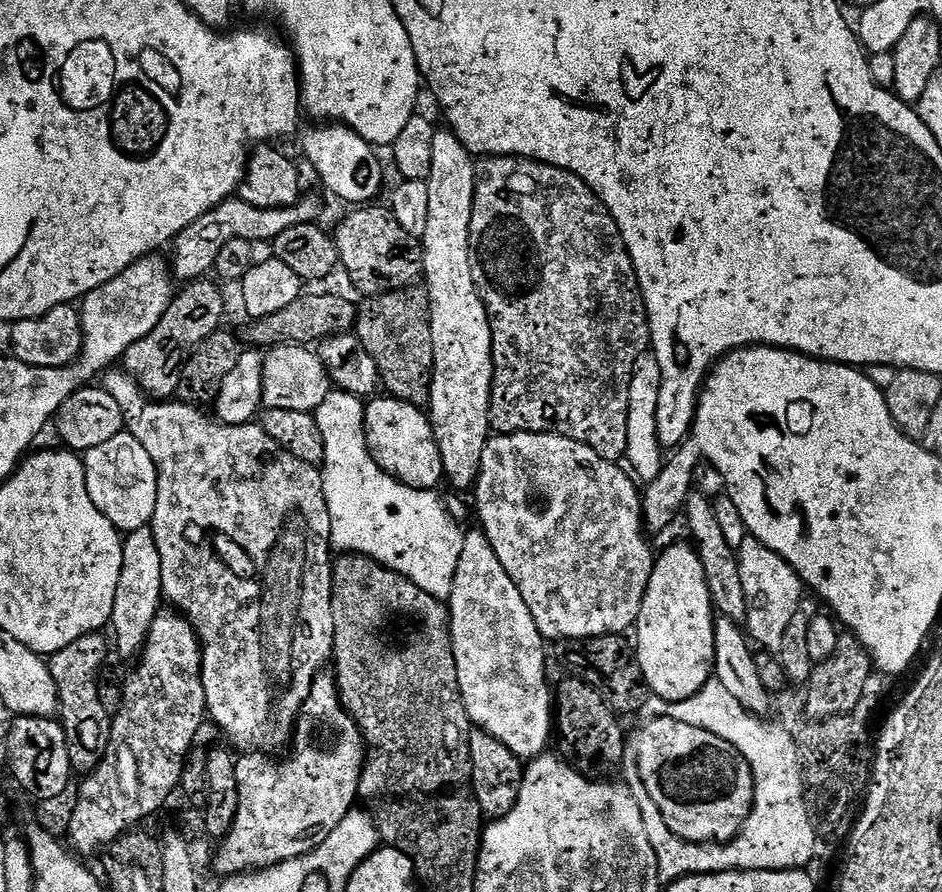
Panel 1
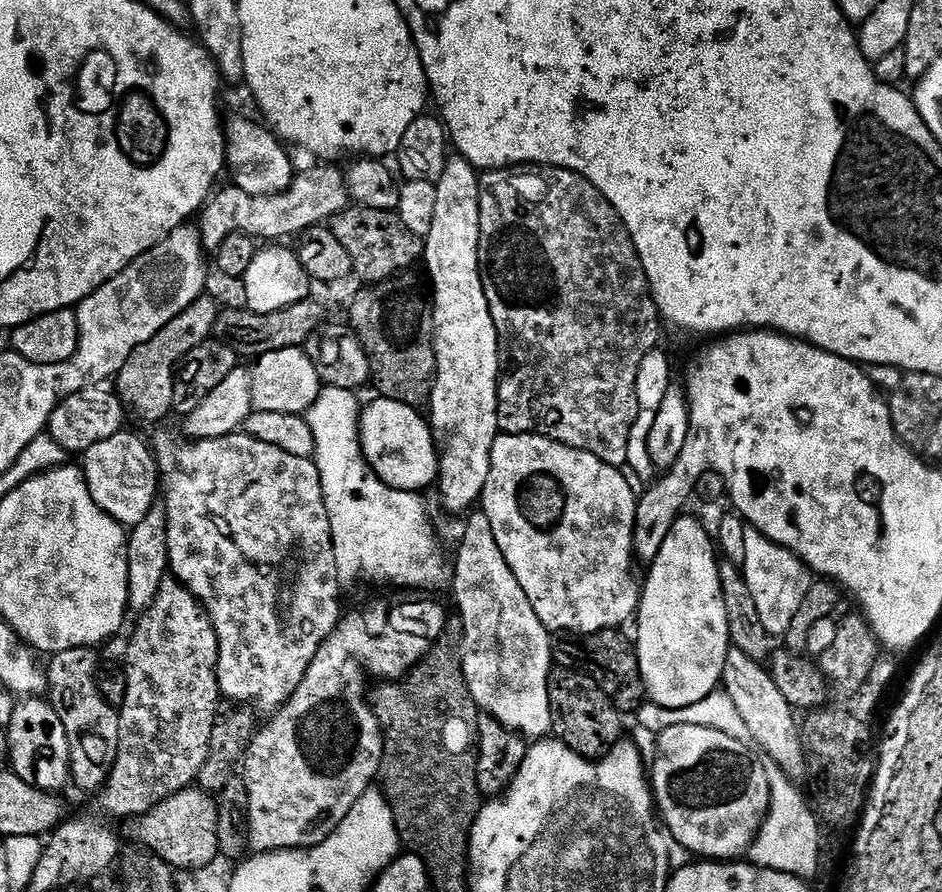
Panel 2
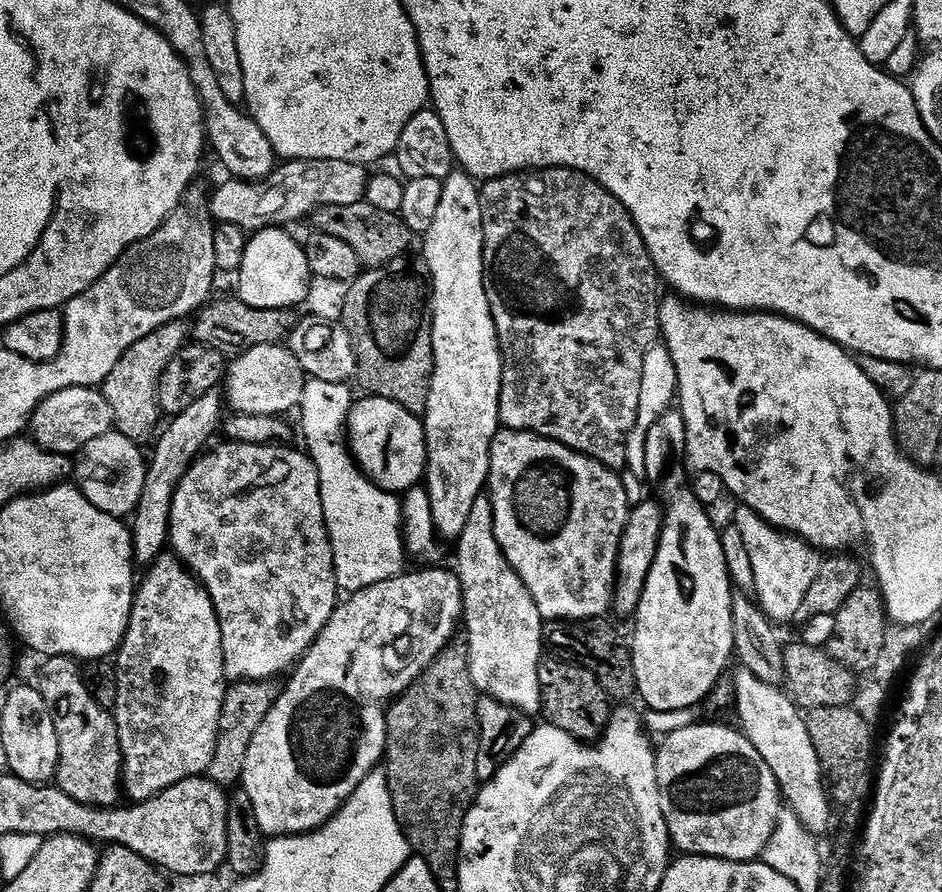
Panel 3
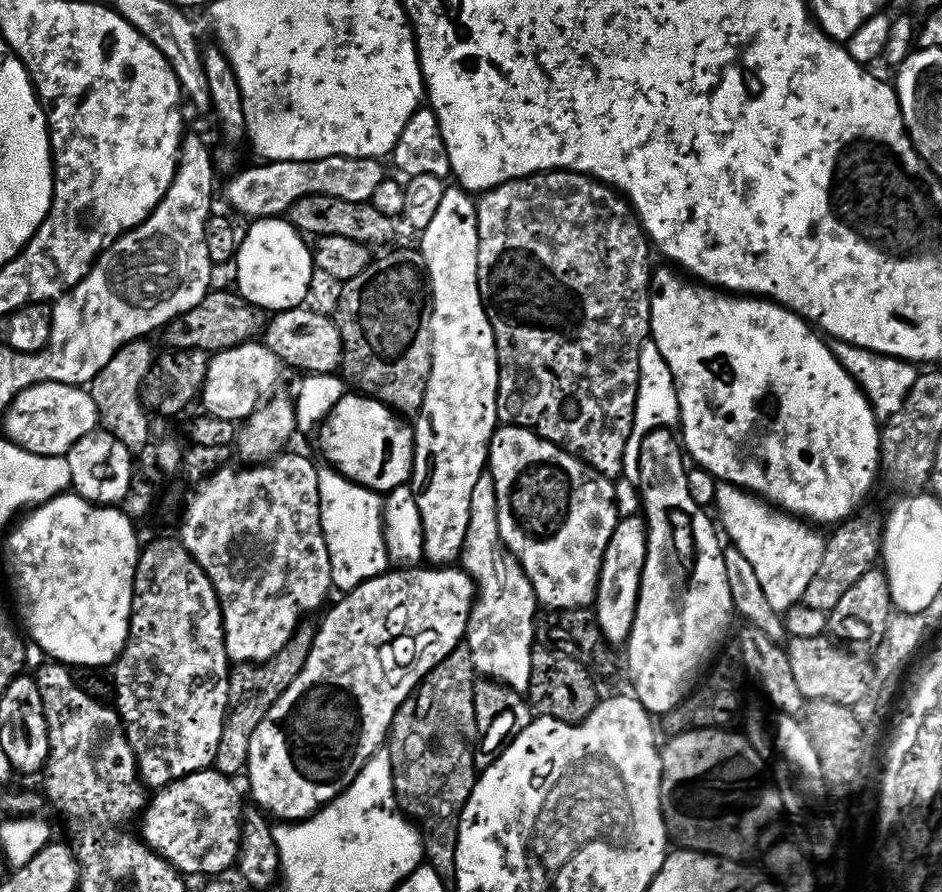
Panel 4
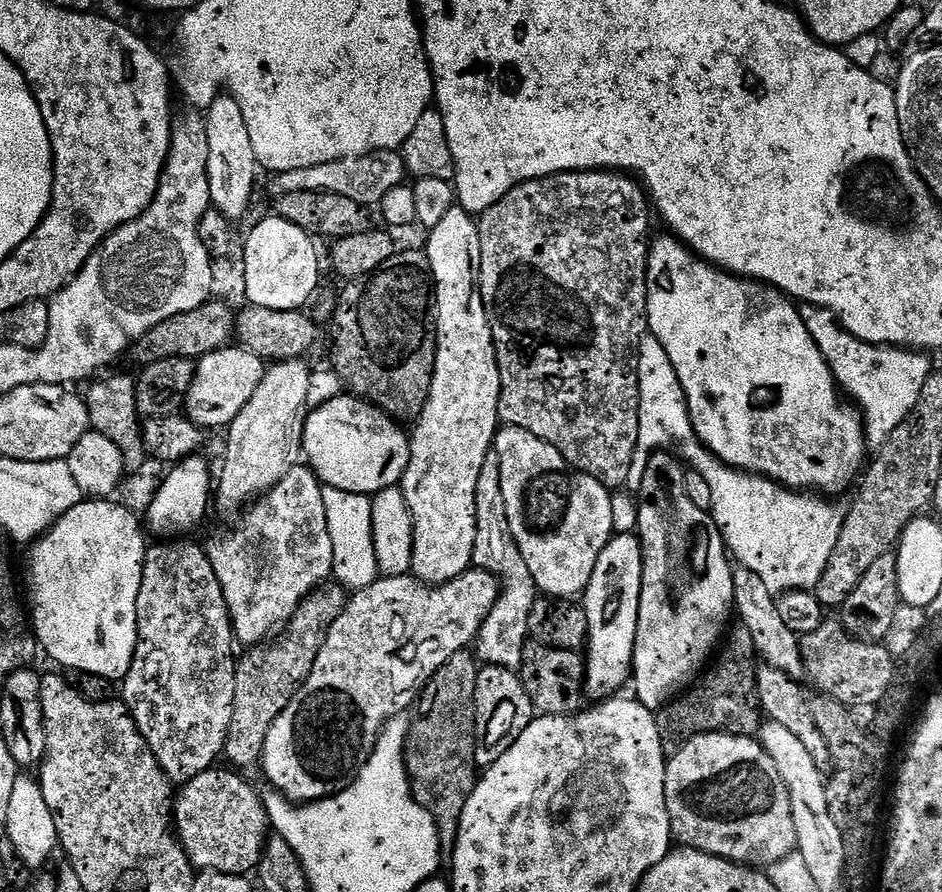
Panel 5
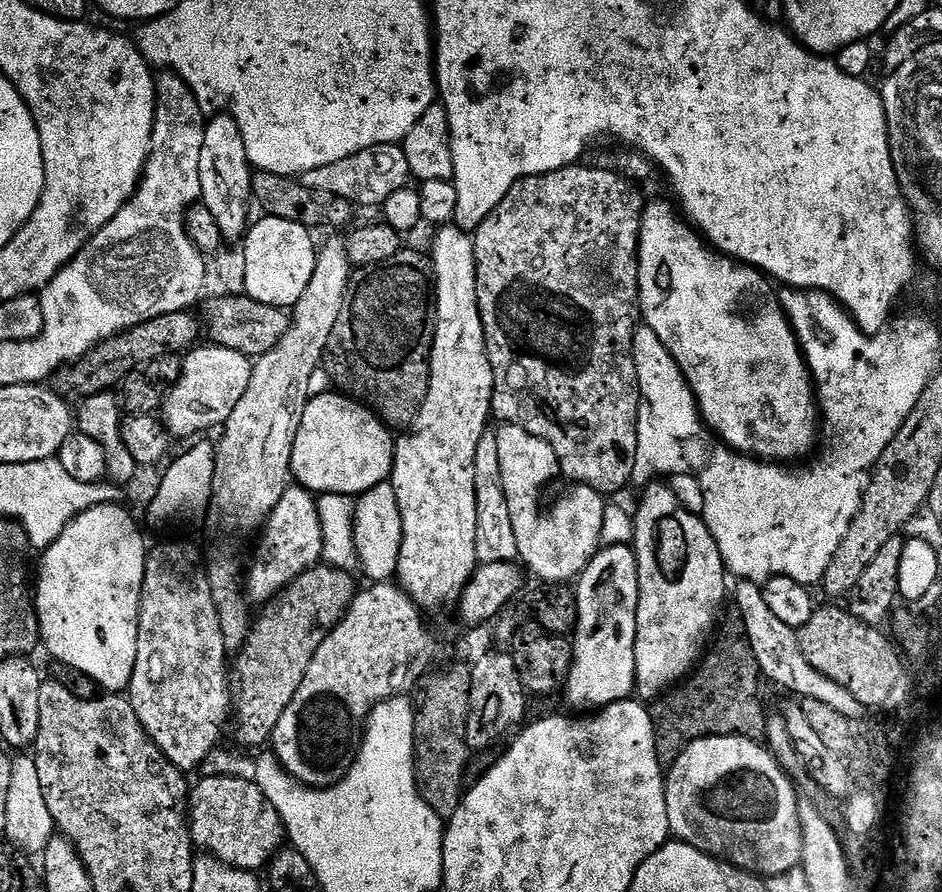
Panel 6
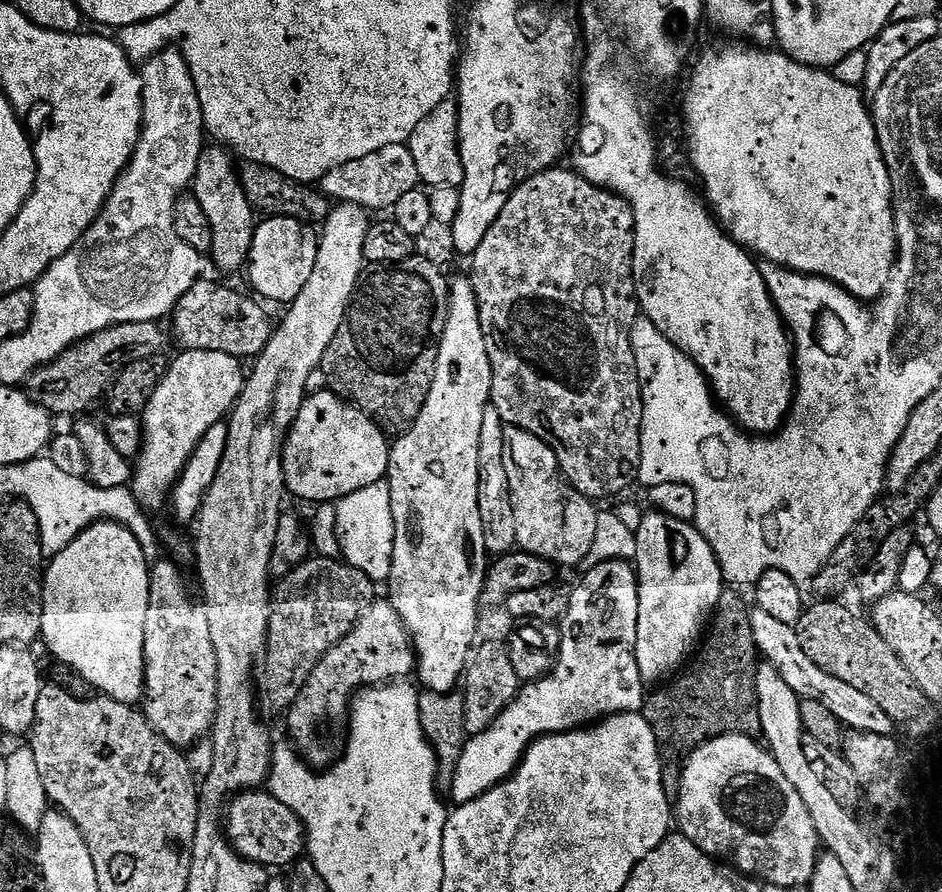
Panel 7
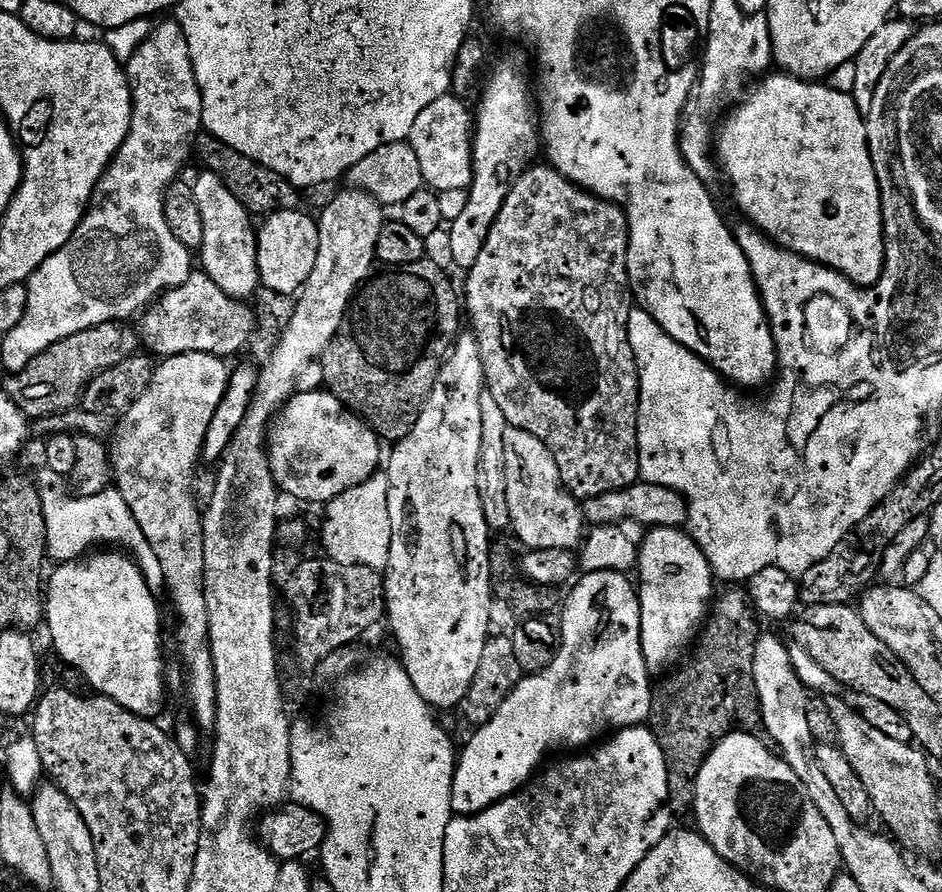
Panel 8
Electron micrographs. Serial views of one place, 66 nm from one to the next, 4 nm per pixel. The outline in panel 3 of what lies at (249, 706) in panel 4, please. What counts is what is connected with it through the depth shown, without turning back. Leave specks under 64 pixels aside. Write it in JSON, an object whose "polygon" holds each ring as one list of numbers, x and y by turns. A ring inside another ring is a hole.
{"polygon":[[249,680,233,683,225,691,218,738,214,746,214,758,206,773,207,778,220,788,232,790,243,781,250,742,254,742,254,734,258,726,262,726,266,714,276,705,276,700,280,697,281,689,275,688,276,686,275,683,266,680]]}

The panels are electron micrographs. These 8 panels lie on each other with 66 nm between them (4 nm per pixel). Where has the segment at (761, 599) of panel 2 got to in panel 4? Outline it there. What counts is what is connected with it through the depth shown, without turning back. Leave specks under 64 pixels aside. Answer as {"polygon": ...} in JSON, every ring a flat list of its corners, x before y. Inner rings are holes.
{"polygon":[[720,484,717,487,714,508,720,511,719,523,723,535,727,539,729,536,730,544,740,550,742,557,754,566,762,591,774,610,785,614,799,605,814,574,818,574,818,566,822,566,825,537,820,537,813,525,773,508,759,496,743,492,733,484]]}

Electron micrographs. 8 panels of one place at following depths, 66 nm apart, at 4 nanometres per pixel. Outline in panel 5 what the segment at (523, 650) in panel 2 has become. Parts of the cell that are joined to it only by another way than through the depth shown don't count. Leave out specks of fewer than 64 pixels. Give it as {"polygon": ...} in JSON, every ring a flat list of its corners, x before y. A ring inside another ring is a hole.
{"polygon":[[489,454,482,466,482,474,478,474,478,486,476,487,476,537,474,538,474,552,472,563,475,567,489,572,491,576,500,581,500,597,494,602,494,608,480,627,480,635,474,644,474,652,485,665,494,667,519,669,522,662,522,650,530,639,528,633,528,619,532,616,532,607,536,604,538,589,534,578,530,574,530,566,526,566,526,558,518,550,514,538,508,533,508,521,504,516,504,503,502,502,502,490,499,480,499,458,495,454]]}

